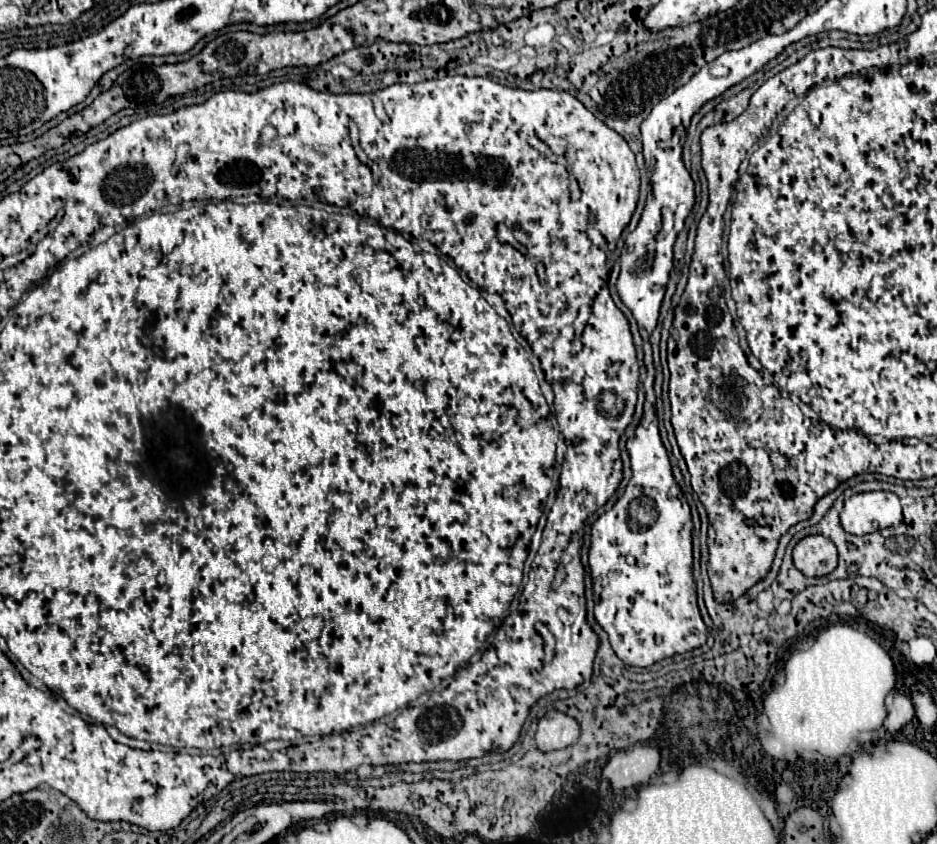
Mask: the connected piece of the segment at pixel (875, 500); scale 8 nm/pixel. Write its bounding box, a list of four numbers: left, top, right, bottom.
[841,492,903,536]

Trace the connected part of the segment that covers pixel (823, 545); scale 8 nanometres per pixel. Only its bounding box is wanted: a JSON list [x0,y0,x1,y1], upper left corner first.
[793,534,837,578]

